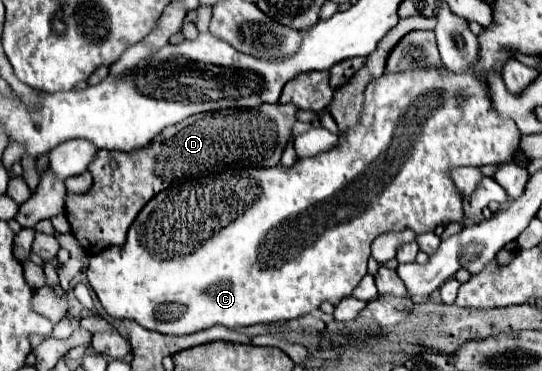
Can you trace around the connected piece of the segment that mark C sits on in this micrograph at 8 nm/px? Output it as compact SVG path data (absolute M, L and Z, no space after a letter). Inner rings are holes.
M413 69L403 73L385 73L383 77L371 81L365 89L365 105L355 129L349 129L343 137L339 147L319 153L311 159L299 159L293 167L269 167L269 169L243 169L237 173L221 173L211 179L203 179L201 185L191 181L171 185L169 189L157 193L137 215L127 231L127 241L121 247L107 247L101 253L89 257L87 265L87 279L97 293L101 305L113 319L131 319L143 325L145 329L167 333L167 335L189 335L213 325L223 325L229 329L247 327L257 323L277 323L277 321L291 321L301 315L315 311L321 303L329 301L337 305L343 297L349 297L353 289L359 285L363 275L367 273L367 259L369 247L375 237L389 233L389 231L403 231L413 229L415 233L429 233L435 231L439 223L451 223L463 219L463 197L455 189L453 181L449 179L451 167L461 165L497 165L507 163L519 151L521 133L515 129L513 121L499 117L491 109L491 101L487 101L487 93L483 93L483 81L471 73L451 73L439 69ZM455 93L467 93L467 101L463 101L463 109L459 109L459 101L455 101Z

